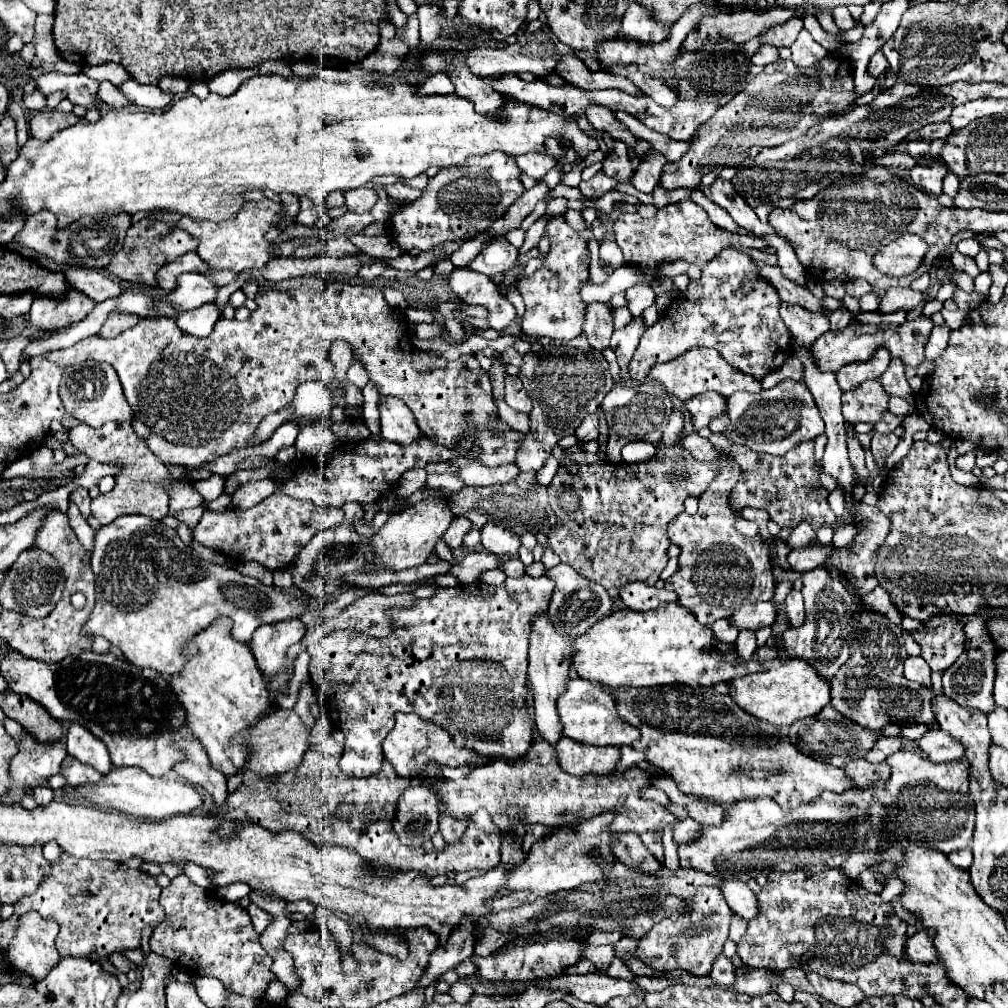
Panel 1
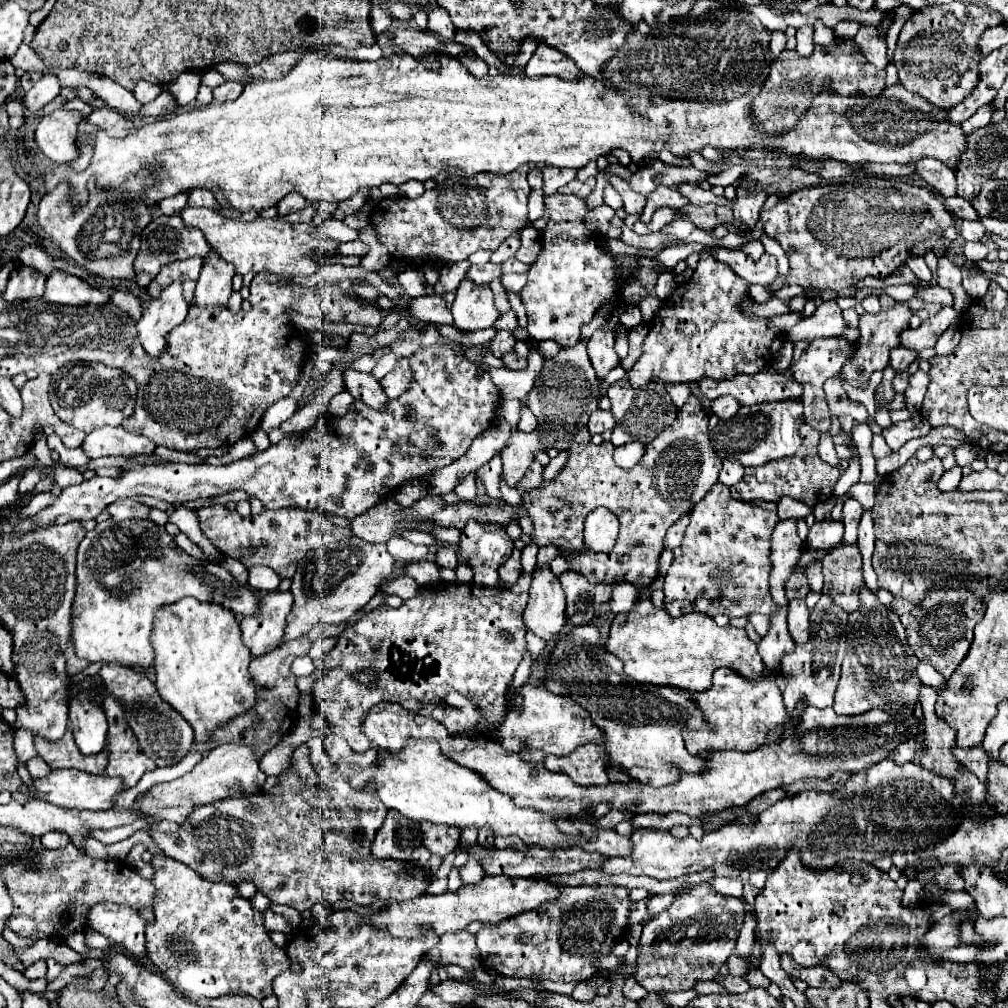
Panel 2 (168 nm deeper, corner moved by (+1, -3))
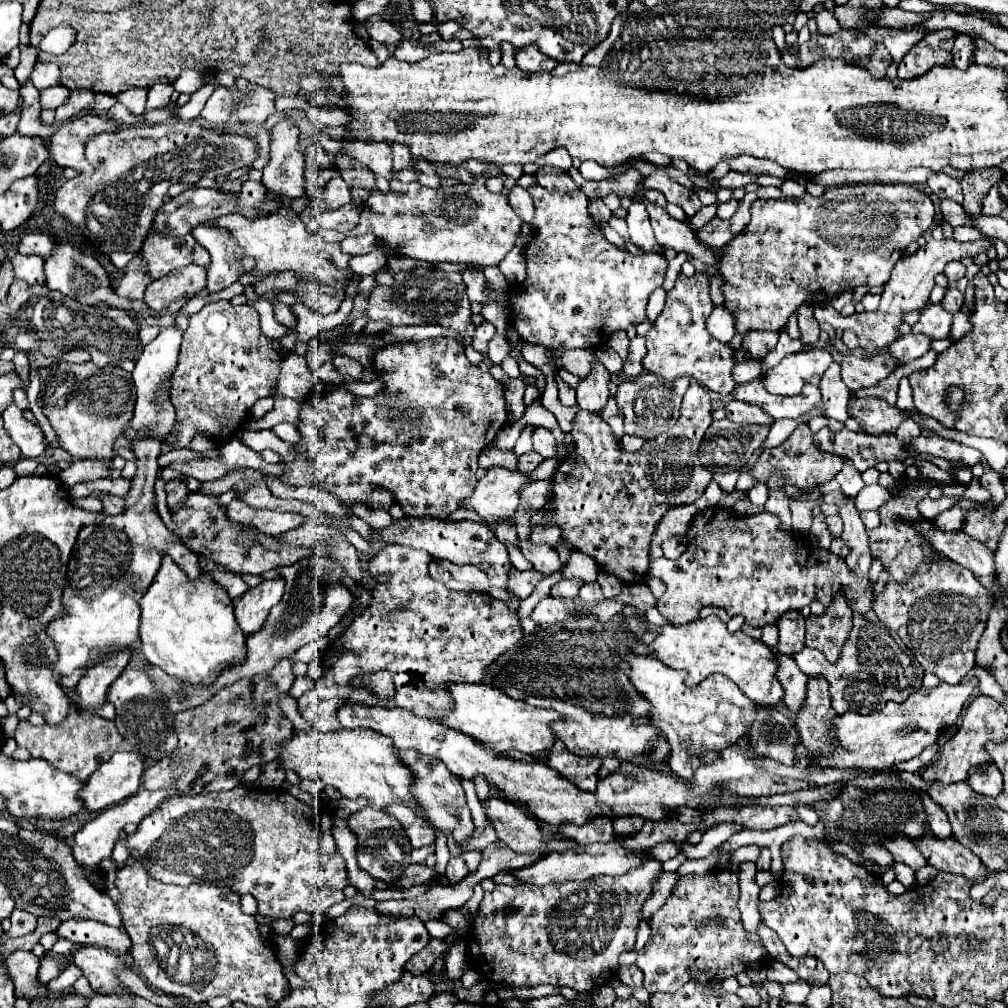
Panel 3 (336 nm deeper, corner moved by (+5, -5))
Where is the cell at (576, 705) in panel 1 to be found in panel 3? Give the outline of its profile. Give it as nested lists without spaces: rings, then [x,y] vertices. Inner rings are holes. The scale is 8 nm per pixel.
[[[450,684],[448,690],[452,692],[454,698],[454,710],[446,718],[442,718],[442,724],[446,728],[458,730],[462,734],[468,734],[484,742],[496,752],[508,754],[516,750],[520,754],[538,756],[538,754],[546,754],[556,740],[550,722],[556,722],[562,716],[554,710],[534,708],[528,702],[514,700],[502,690],[486,684]]]

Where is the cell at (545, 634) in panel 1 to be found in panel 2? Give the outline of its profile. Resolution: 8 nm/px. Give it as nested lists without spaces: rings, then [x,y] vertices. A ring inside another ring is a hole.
[[[550,564],[534,566],[524,624],[542,640],[558,636],[566,624],[566,598]]]

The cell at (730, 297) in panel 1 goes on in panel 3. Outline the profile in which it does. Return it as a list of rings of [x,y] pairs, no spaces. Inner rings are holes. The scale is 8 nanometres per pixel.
[[[696,272],[692,278],[678,278],[674,288],[668,292],[664,310],[658,314],[650,332],[646,334],[646,356],[642,358],[644,370],[670,382],[680,376],[690,376],[704,388],[720,396],[728,396],[736,386],[732,378],[736,350],[730,344],[722,344],[720,340],[712,338],[706,330],[706,318],[712,310],[710,274]]]

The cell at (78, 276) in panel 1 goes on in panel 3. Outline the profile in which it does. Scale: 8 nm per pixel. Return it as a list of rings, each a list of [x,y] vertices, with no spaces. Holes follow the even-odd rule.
[[[42,232],[26,234],[26,236],[22,236],[22,240],[18,244],[20,254],[38,254],[44,260],[48,260],[52,256],[52,248],[54,248],[54,242],[50,240],[48,234],[42,234]]]

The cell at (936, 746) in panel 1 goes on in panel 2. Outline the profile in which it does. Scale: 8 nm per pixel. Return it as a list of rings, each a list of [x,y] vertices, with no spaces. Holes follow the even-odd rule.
[[[954,746],[954,756],[958,756],[958,762],[970,770],[972,774],[976,774],[976,778],[986,784],[988,780],[988,756],[986,752],[978,746],[978,748],[972,748],[970,752],[962,752],[962,748]]]

